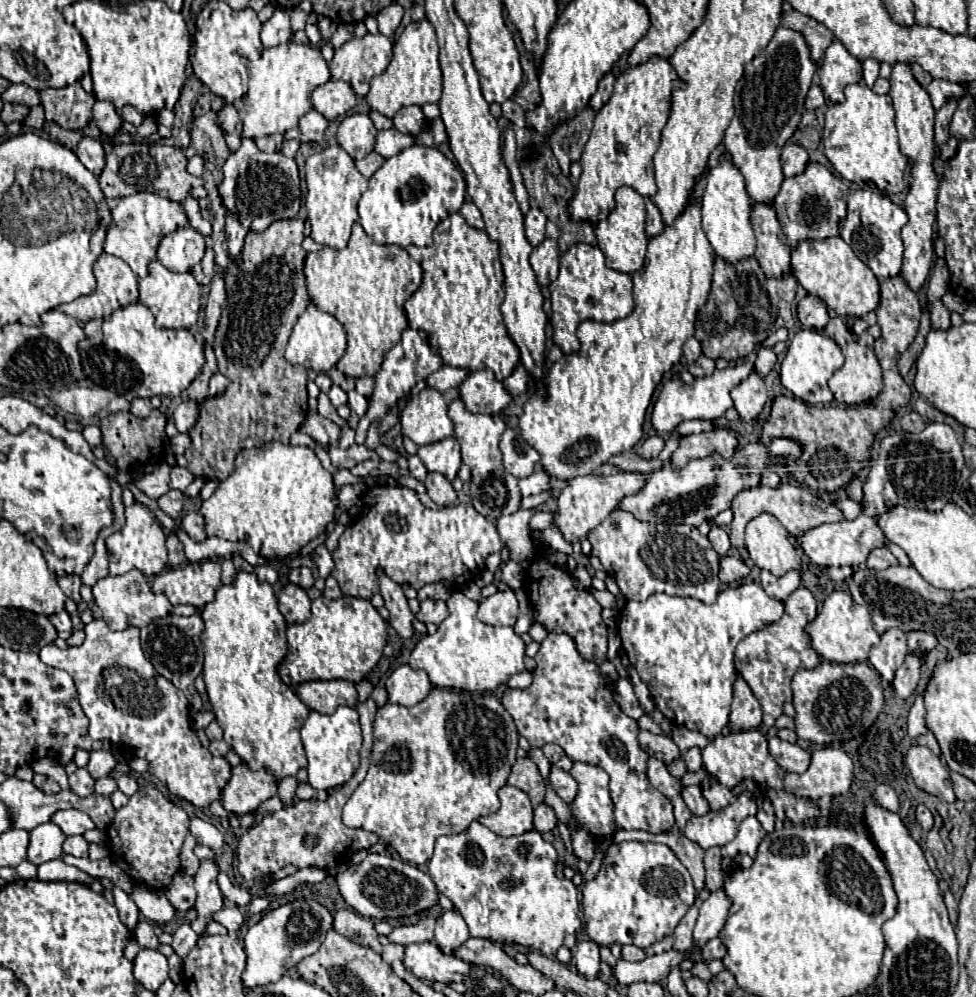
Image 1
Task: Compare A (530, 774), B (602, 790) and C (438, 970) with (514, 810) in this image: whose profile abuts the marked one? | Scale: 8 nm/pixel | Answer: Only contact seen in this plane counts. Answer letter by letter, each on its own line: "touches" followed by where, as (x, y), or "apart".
A: touches (523, 791)
B: apart
C: apart

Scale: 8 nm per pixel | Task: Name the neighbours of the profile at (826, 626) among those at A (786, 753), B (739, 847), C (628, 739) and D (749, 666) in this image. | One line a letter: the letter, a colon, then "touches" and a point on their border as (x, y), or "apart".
A: apart
B: apart
C: apart
D: touches (809, 634)

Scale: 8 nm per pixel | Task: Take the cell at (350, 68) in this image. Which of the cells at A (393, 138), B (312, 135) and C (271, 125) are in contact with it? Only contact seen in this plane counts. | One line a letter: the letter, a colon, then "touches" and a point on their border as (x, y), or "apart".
A: apart
B: apart
C: touches (330, 70)

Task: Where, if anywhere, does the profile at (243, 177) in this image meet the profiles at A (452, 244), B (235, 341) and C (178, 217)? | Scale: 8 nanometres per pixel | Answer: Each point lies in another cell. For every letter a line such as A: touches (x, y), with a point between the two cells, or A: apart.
A: apart
B: touches (271, 223)
C: apart

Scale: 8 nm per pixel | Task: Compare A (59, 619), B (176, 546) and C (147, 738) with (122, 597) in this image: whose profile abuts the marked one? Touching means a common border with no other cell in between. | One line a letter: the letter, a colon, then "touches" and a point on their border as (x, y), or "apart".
A: apart
B: touches (132, 569)
C: touches (119, 630)

